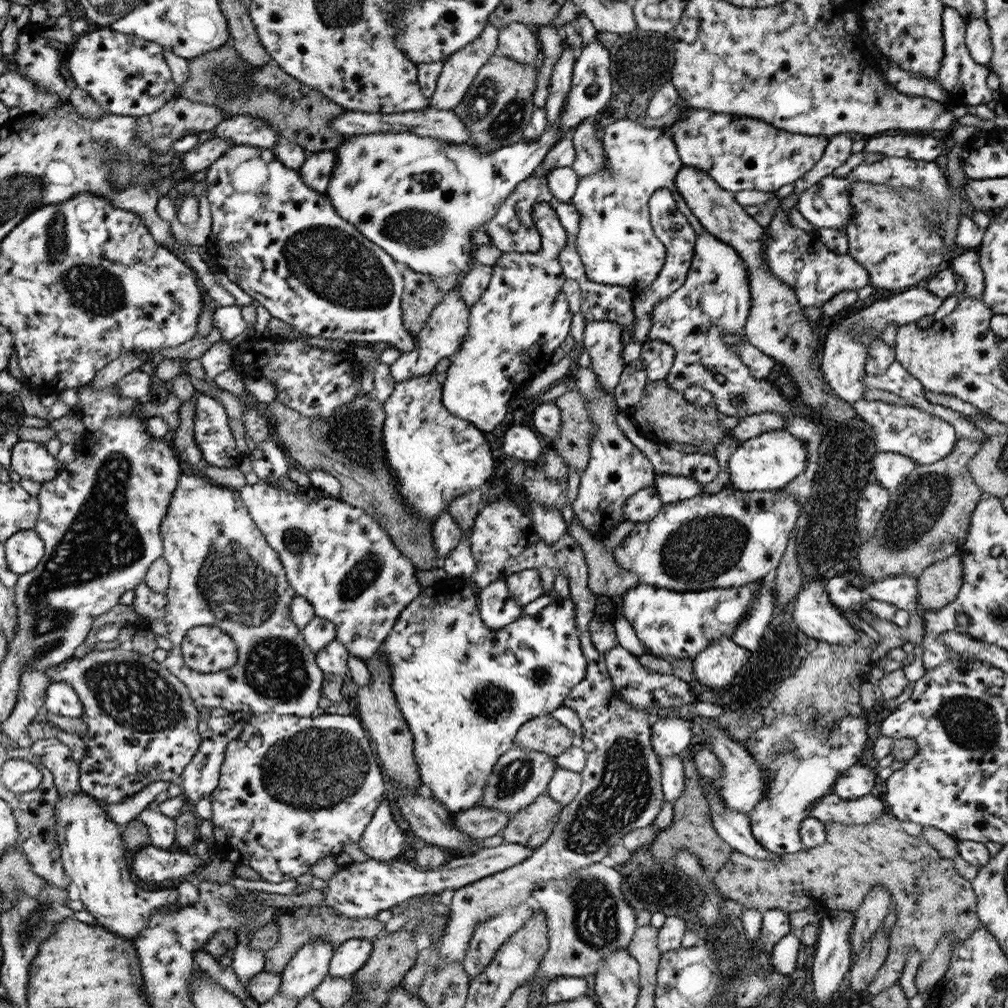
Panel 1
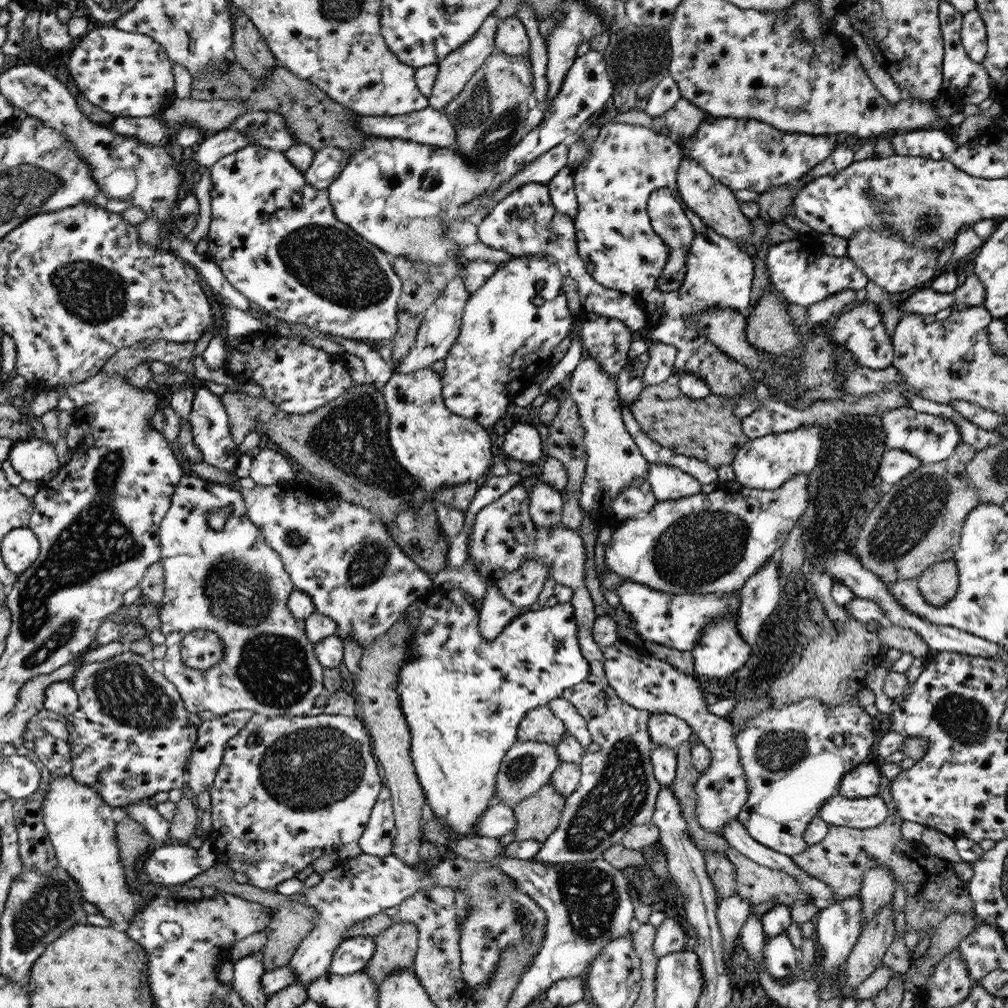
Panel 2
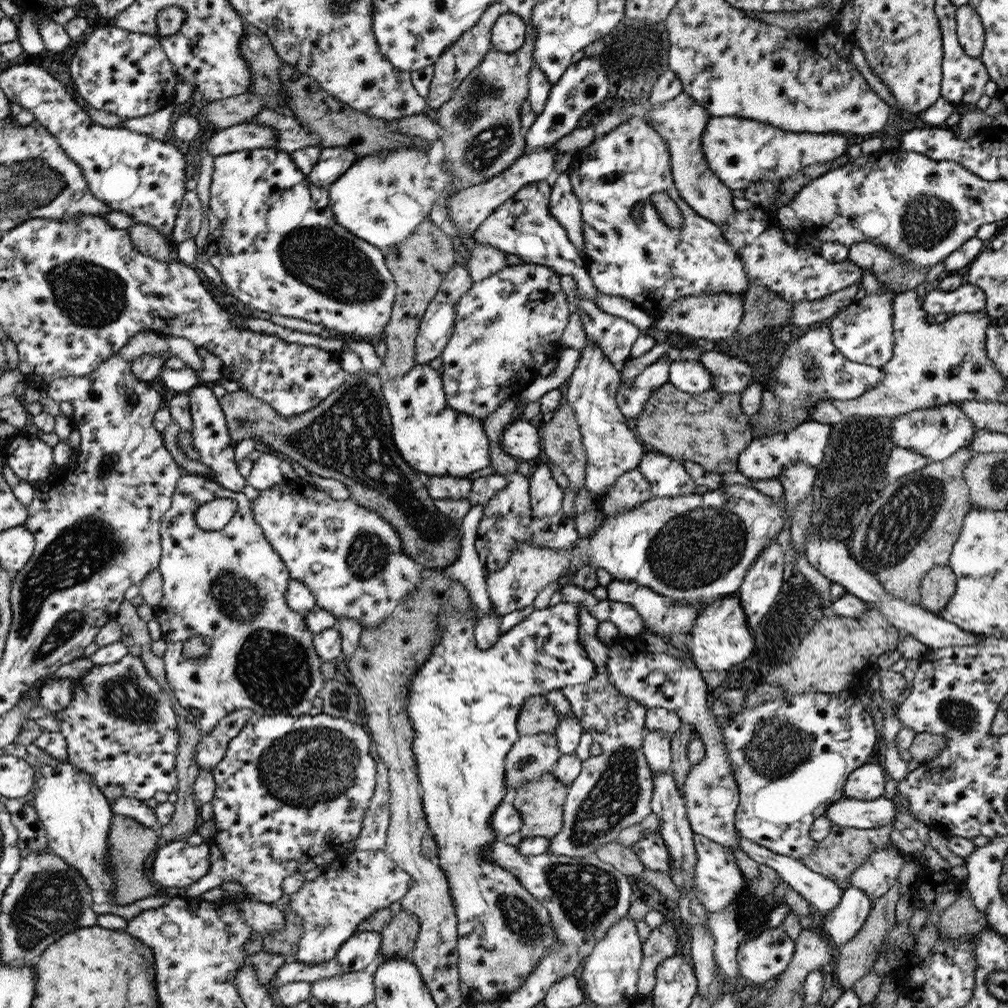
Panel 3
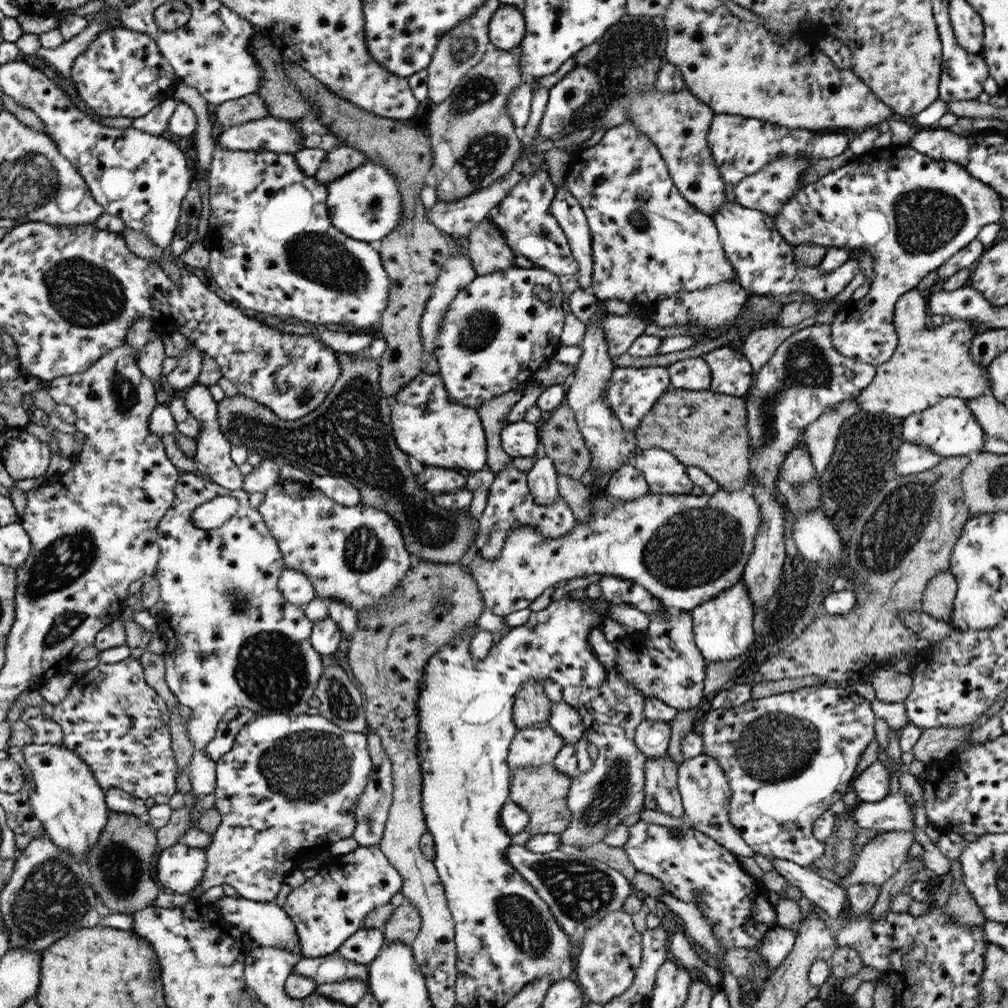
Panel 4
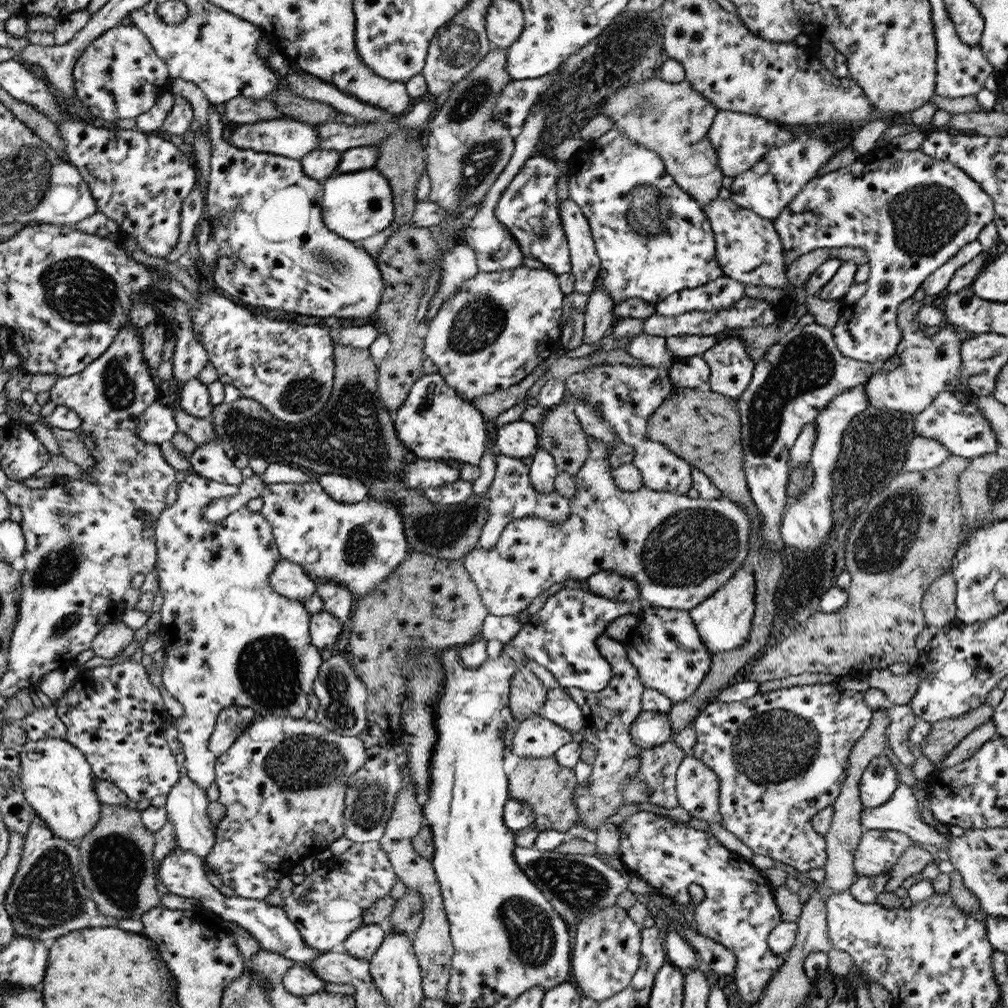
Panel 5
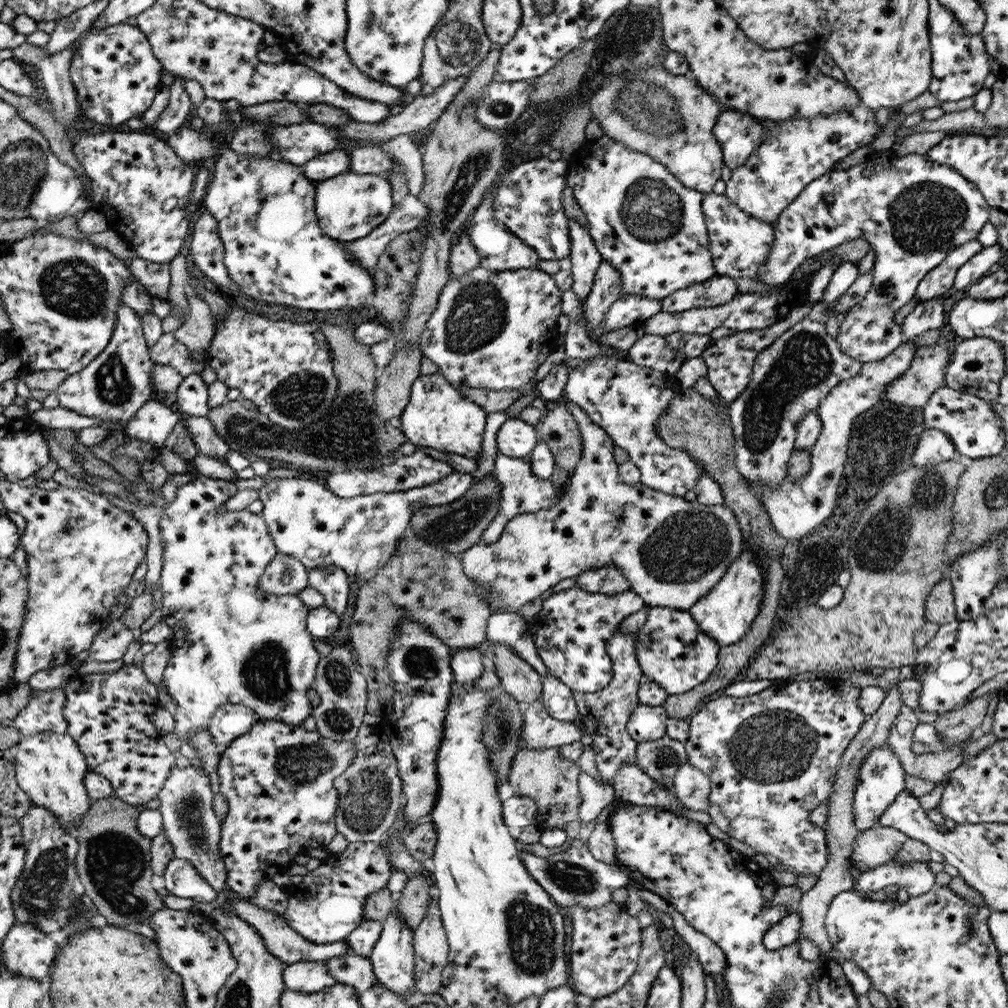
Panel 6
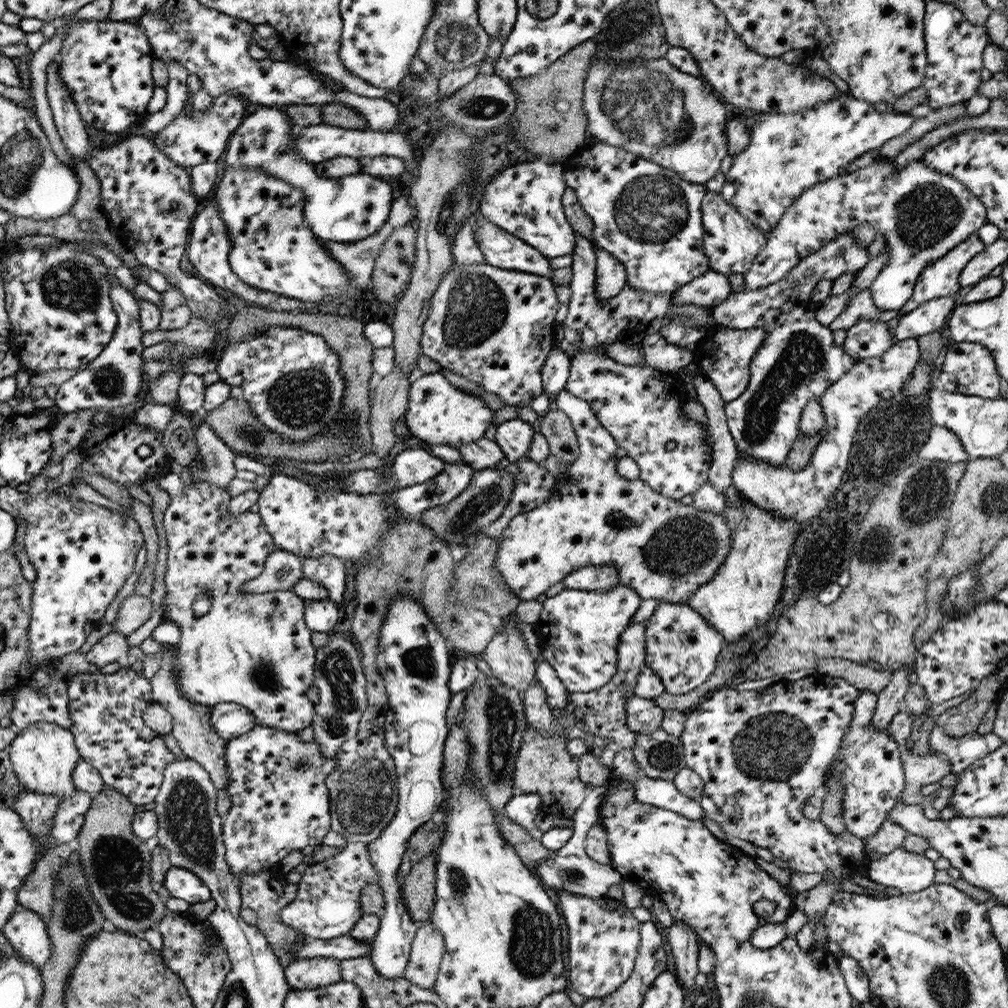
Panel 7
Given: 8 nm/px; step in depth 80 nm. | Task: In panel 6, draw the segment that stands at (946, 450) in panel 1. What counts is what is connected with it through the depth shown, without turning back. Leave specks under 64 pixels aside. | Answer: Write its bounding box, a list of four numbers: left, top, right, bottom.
[923,387,1005,461]

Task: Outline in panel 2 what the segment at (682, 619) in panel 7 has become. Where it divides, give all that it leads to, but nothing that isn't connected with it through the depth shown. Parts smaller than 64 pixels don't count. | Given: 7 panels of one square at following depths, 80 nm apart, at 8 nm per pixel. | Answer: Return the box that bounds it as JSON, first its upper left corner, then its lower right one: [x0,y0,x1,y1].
[602,643,749,834]

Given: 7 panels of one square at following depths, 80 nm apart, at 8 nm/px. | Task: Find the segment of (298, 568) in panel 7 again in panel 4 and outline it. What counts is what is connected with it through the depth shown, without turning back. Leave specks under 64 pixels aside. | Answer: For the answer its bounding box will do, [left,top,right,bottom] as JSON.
[279,568,317,608]

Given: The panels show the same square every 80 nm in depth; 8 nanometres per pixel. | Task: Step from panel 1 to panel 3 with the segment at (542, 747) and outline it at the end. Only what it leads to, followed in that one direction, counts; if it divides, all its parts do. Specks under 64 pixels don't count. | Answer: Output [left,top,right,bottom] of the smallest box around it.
[518,694,559,735]

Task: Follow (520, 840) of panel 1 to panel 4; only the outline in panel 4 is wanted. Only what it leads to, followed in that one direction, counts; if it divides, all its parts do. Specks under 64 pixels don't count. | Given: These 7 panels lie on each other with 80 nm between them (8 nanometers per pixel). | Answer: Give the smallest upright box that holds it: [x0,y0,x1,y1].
[511,763,572,834]

